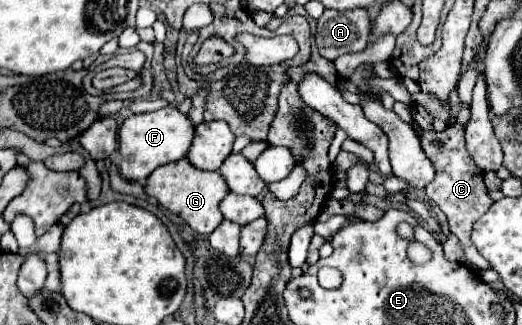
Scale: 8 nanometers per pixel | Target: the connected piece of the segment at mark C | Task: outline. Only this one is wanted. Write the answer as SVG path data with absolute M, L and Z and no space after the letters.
M450 124L444 132L424 132L422 136L422 148L428 156L428 160L432 160L432 166L436 170L434 180L426 186L426 196L438 204L438 208L446 214L448 224L450 224L450 232L458 238L462 252L464 252L464 260L472 266L472 268L490 268L486 264L484 258L480 258L478 250L472 246L470 240L470 232L472 232L472 224L484 214L484 210L488 210L488 206L492 204L492 200L488 198L484 180L482 180L482 170L472 162L464 142L458 142L458 130L464 130L458 124Z

